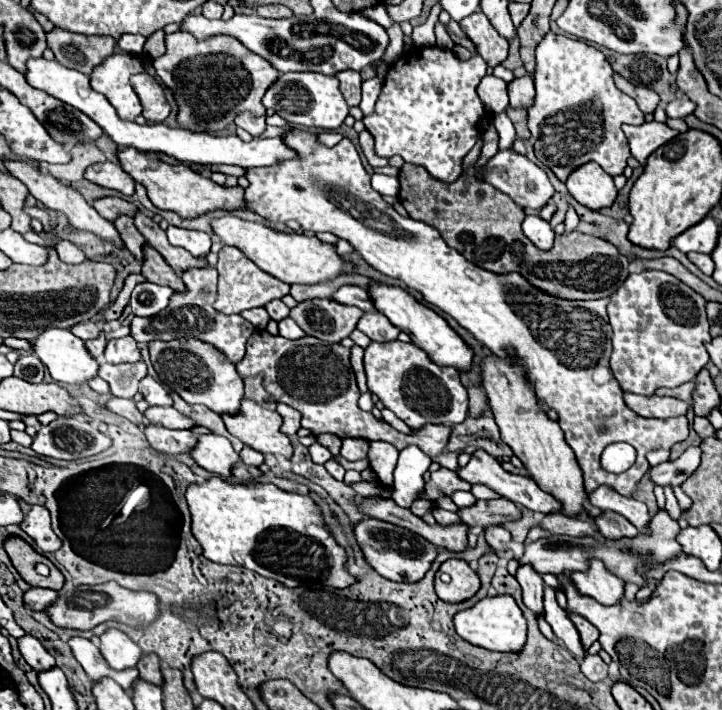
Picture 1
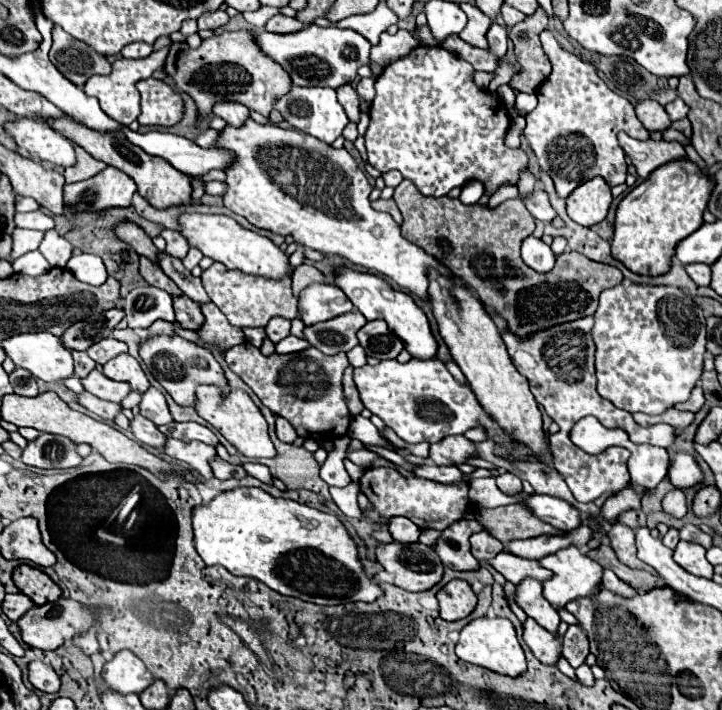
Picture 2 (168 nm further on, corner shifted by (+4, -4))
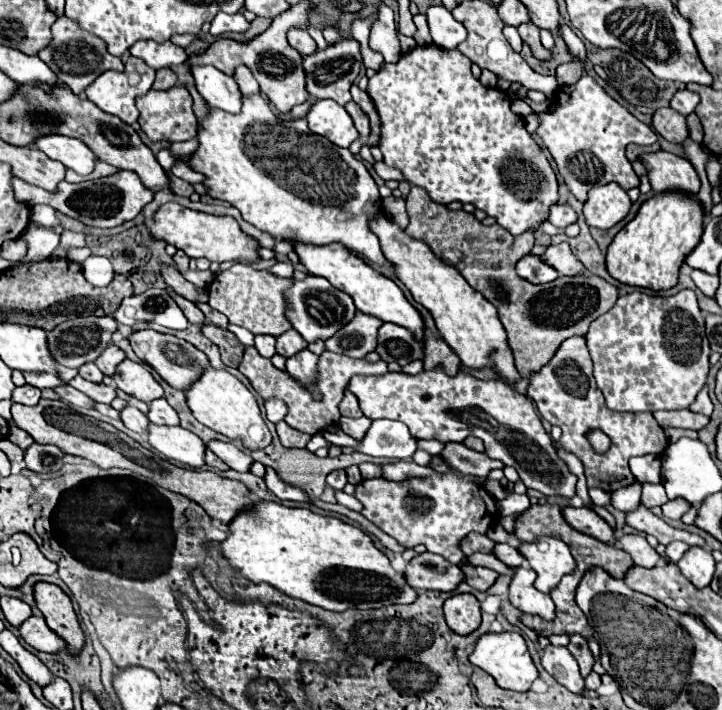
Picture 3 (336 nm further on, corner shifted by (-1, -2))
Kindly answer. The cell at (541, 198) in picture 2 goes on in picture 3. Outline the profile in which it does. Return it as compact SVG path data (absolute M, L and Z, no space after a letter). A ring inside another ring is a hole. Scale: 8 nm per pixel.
M552 204L550 212L548 212L548 220L556 228L566 228L568 224L576 222L576 212L568 204Z

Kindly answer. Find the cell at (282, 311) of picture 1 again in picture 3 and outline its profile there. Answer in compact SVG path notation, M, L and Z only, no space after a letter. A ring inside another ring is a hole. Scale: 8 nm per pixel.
M290 328L288 332L284 332L276 338L276 352L282 354L284 358L288 358L288 356L296 354L296 350L306 348L306 344L308 342L304 342L304 338L294 328Z

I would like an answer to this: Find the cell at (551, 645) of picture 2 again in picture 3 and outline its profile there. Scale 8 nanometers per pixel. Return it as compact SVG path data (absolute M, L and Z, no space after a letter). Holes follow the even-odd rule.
M548 644L544 650L538 650L544 670L568 690L580 694L584 688L584 680L578 672L578 664L566 646Z

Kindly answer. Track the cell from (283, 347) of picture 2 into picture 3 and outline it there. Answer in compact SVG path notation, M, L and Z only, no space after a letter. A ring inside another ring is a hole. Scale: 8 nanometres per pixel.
M304 348L286 360L286 370L290 374L296 374L296 378L304 378L304 382L308 382L308 378L312 378L312 374L316 372L316 362L318 356Z

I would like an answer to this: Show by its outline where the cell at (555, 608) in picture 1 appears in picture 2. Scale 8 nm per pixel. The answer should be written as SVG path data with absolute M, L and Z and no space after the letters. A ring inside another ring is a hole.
M535 578L521 580L517 584L515 602L529 618L533 618L539 626L543 626L545 630L551 630L557 636L557 626L559 626L561 618L559 618L557 610L543 598L541 590L543 588L541 588L539 580L535 580Z

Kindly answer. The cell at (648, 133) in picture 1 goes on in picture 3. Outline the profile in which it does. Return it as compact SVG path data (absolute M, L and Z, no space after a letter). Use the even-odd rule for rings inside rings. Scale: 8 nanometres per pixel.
M658 150L658 152L644 152L640 156L640 162L648 170L648 180L654 192L684 190L696 194L700 188L700 180L692 162L682 156Z

